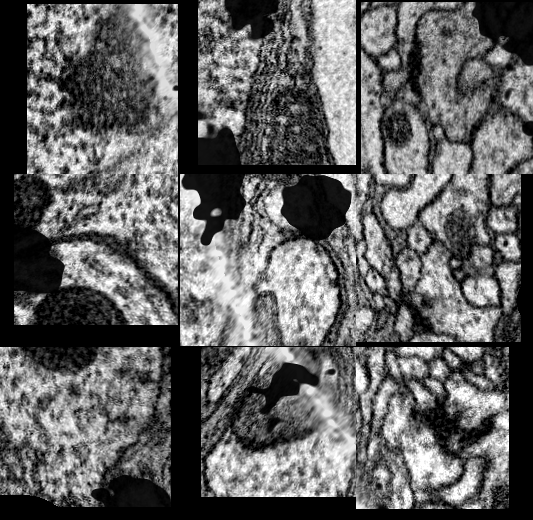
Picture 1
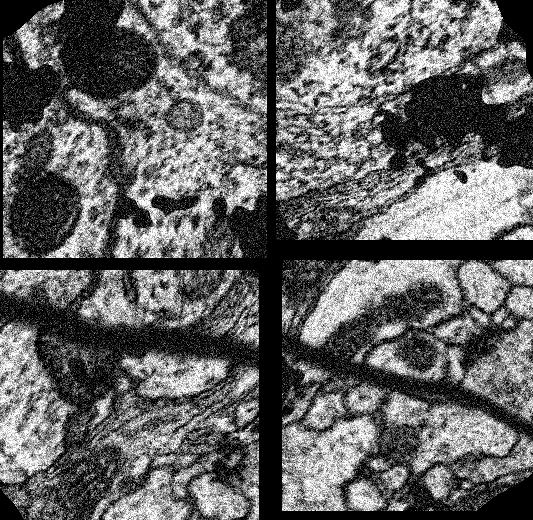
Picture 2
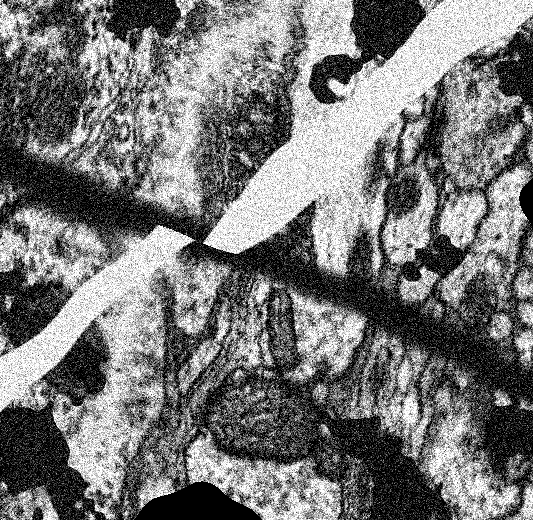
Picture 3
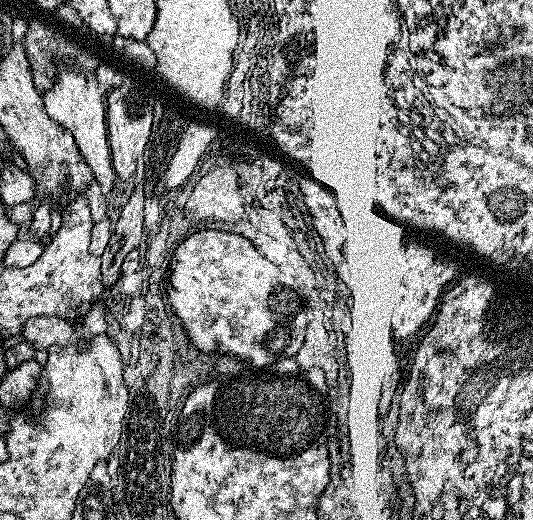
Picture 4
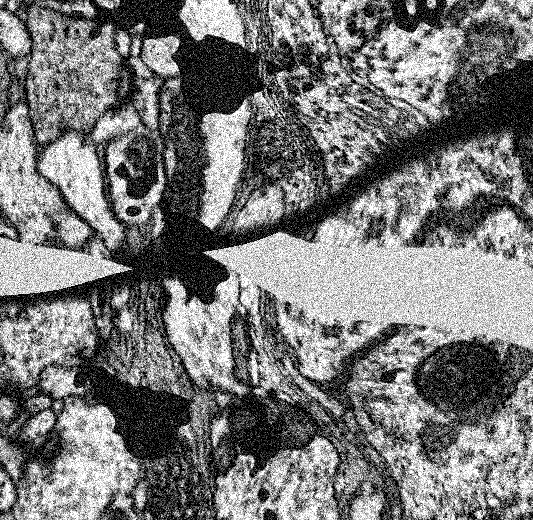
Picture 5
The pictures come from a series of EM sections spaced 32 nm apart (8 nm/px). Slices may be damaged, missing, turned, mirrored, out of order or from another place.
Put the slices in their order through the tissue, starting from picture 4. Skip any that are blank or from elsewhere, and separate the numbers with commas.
4, 5, 2, 3, 1

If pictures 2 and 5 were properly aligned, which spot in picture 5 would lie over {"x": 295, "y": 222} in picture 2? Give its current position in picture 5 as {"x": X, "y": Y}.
{"x": 296, "y": 150}

